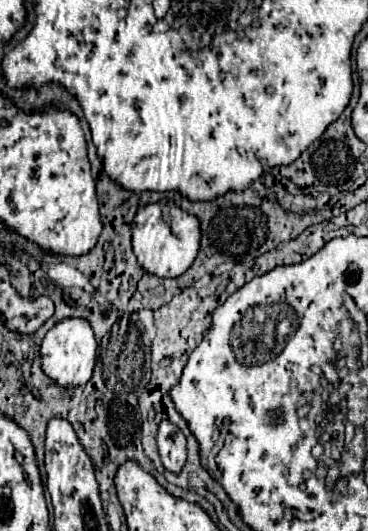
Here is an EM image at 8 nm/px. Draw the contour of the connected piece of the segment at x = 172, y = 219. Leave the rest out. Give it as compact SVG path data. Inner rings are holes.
M152 202L140 206L132 220L132 246L138 262L150 274L176 278L188 270L200 248L200 218L190 216L174 202Z

